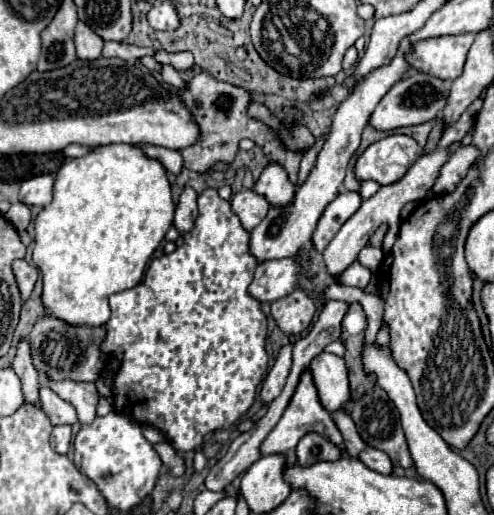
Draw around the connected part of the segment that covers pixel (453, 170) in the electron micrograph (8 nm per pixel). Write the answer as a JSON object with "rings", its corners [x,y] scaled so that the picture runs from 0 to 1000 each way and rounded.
{"rings":[[[947,282],[947,285],[931,285],[923,289],[919,297],[911,297],[907,313],[895,320],[887,344],[883,344],[883,355],[874,363],[874,371],[883,379],[891,375],[911,375],[919,371],[919,363],[931,355],[931,348],[943,340],[947,324],[968,309],[968,293],[964,285]]]}

